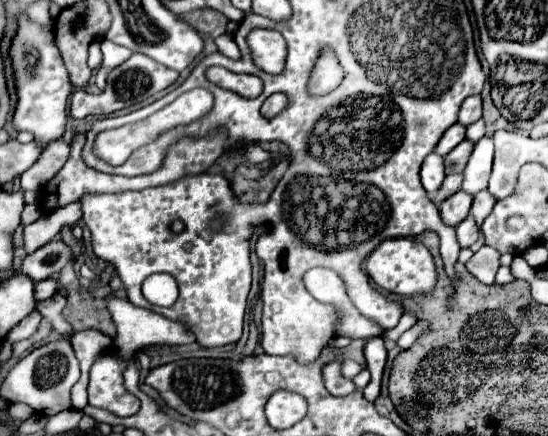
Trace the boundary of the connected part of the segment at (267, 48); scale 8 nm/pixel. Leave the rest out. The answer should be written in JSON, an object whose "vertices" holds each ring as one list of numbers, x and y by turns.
{"vertices":[[254,28,246,38,252,60,268,74,280,74,286,62,286,42,278,30]]}

